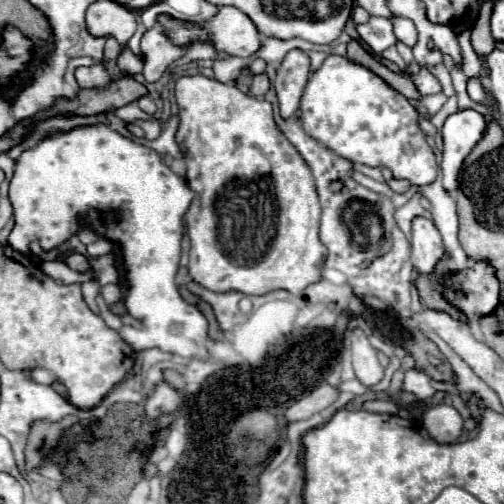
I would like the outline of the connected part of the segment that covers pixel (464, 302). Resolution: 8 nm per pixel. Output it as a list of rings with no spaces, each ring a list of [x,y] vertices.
[[[478,261],[466,273],[450,275],[446,297],[470,319],[492,313],[498,307],[498,281],[492,267]]]

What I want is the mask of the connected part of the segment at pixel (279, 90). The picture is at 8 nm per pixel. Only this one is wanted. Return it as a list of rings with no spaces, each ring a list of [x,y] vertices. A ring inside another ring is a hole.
[[[290,51],[278,67],[274,89],[280,101],[280,115],[290,119],[300,109],[300,97],[310,77],[310,59],[304,51]]]

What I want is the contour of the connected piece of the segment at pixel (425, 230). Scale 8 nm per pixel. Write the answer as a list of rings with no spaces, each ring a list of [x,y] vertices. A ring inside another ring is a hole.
[[[416,217],[412,223],[412,263],[420,275],[432,275],[434,267],[446,257],[442,237],[432,221]]]

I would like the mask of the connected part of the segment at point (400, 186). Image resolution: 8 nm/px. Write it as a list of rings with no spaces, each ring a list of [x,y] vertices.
[[[382,169],[382,175],[384,175],[384,181],[388,183],[388,187],[390,187],[392,191],[396,191],[396,193],[406,193],[406,191],[408,191],[406,181],[398,181],[398,179],[390,177],[390,171],[388,171],[388,169]]]

